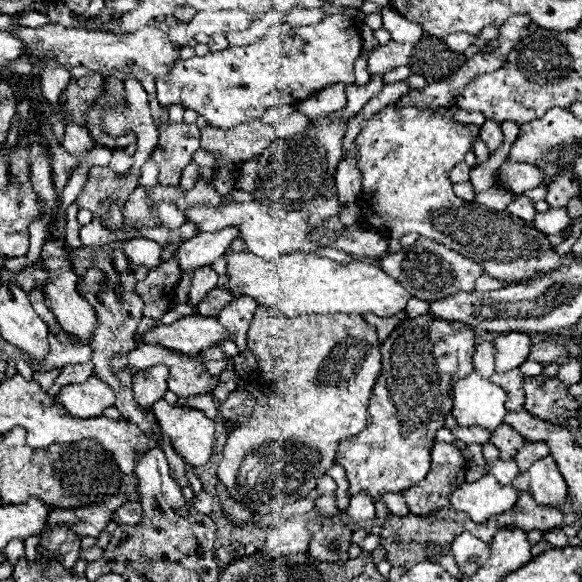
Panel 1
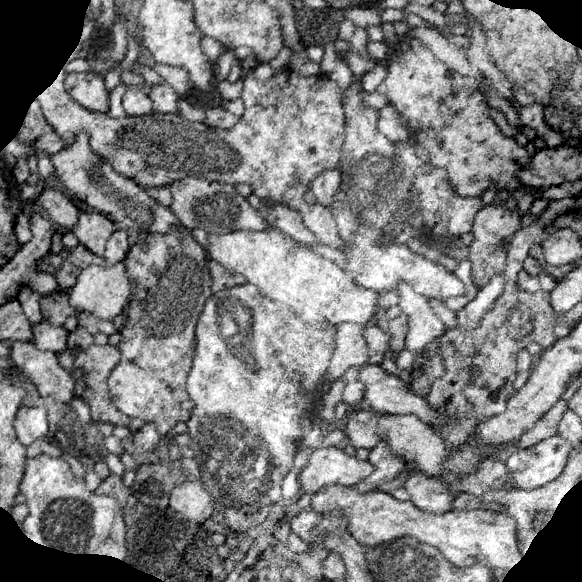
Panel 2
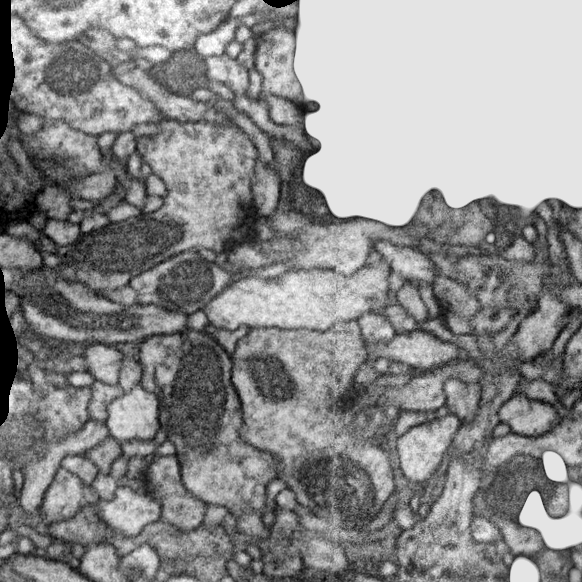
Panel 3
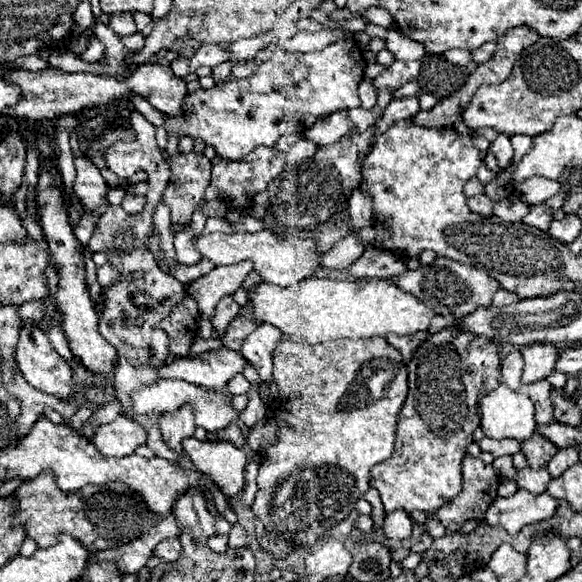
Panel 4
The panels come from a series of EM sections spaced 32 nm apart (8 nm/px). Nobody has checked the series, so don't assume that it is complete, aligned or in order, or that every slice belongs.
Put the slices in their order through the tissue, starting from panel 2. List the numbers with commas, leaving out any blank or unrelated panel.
2, 4, 1, 3

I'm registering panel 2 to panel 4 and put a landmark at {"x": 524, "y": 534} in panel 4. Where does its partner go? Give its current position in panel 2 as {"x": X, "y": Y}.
{"x": 29, "y": 391}

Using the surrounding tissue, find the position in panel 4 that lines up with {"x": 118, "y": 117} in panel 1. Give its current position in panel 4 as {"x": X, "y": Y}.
{"x": 127, "y": 156}

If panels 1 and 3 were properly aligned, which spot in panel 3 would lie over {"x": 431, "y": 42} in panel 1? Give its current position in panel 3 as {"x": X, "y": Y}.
{"x": 185, "y": 55}

